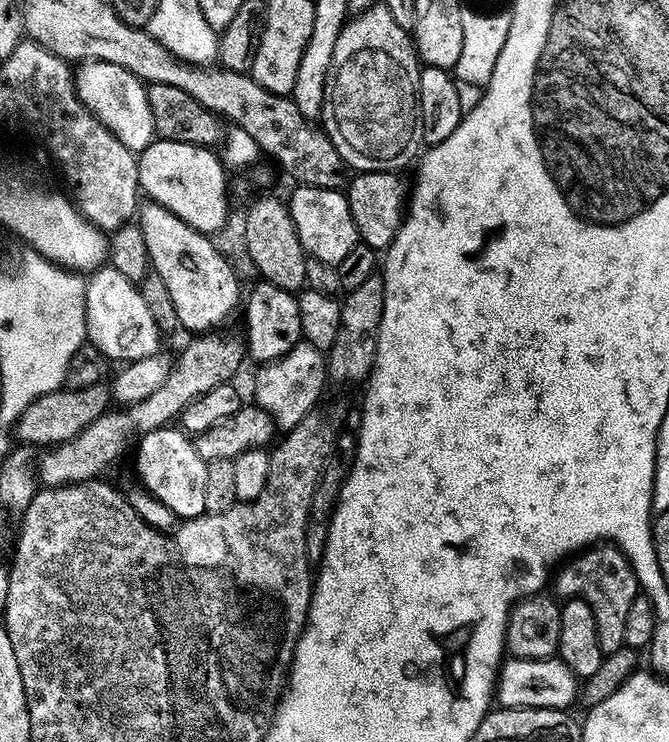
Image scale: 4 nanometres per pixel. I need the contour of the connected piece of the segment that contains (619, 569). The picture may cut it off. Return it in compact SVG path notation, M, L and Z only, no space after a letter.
M597 546L571 557L555 573L554 588L555 584L555 595L561 601L584 600L590 610L594 610L596 633L600 635L600 645L605 656L612 656L625 648L629 643L628 623L632 620L632 607L635 606L636 599L641 599L642 593L634 566L621 548Z

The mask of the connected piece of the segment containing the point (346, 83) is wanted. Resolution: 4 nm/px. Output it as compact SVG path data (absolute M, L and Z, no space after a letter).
M377 6L363 12L361 16L349 19L344 25L342 34L338 38L338 46L334 46L334 62L330 66L330 74L326 82L326 98L324 99L324 115L322 117L322 127L327 132L328 137L334 142L338 154L342 154L345 165L353 173L361 172L394 172L403 173L407 164L415 165L421 155L424 143L424 115L422 114L422 98L420 97L420 73L422 71L422 61L420 53L416 50L413 37L396 21L396 16L388 8Z

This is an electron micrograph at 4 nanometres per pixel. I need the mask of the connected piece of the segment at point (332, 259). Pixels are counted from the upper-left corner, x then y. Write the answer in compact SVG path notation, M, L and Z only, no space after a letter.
M305 188L295 189L297 192L290 199L294 226L298 230L298 238L305 252L313 261L320 264L339 266L342 258L347 258L350 250L358 243L354 218L350 214L347 195L335 188Z

